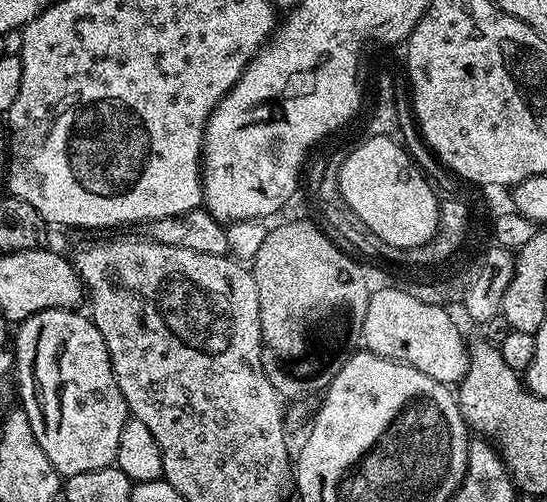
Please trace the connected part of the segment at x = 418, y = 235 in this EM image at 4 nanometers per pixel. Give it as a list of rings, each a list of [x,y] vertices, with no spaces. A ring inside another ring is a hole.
[[[368,136],[339,165],[339,194],[351,208],[360,225],[379,236],[384,246],[392,245],[395,251],[400,249],[421,248],[433,239],[438,230],[440,198],[435,198],[432,182],[412,160],[402,144],[394,137]]]

